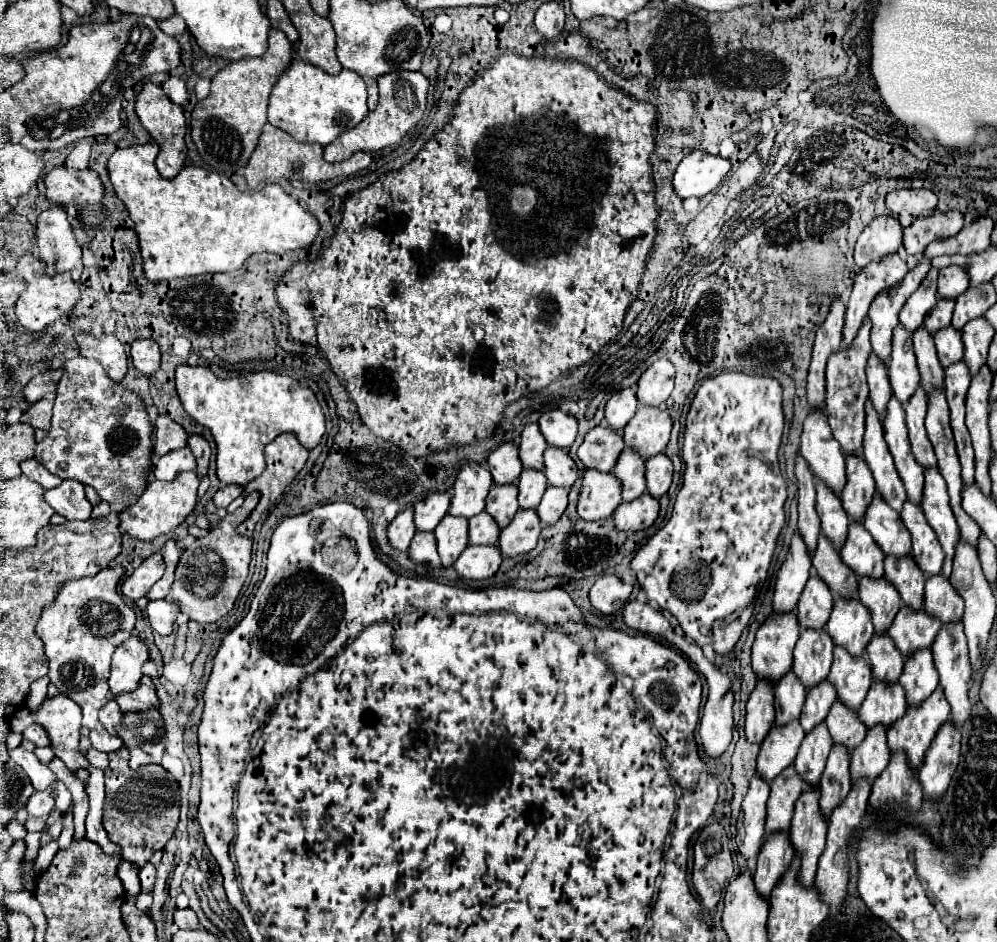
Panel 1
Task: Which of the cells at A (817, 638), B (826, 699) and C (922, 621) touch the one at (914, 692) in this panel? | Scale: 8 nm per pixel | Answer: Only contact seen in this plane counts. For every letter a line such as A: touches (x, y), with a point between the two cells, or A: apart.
A: apart
B: apart
C: touches (916, 650)

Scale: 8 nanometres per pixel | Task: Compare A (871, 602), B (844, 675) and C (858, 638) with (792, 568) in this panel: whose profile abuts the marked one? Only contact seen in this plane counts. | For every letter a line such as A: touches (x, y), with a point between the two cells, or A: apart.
A: apart
B: apart
C: apart

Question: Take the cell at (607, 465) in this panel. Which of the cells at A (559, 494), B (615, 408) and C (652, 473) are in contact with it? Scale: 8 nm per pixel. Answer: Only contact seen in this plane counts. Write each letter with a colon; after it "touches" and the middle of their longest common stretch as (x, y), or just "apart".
A: apart
B: touches (613, 428)
C: apart

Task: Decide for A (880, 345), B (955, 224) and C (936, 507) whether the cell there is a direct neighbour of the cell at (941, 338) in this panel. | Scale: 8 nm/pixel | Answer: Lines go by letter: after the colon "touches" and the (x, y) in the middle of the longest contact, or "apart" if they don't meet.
A: apart
B: apart
C: apart

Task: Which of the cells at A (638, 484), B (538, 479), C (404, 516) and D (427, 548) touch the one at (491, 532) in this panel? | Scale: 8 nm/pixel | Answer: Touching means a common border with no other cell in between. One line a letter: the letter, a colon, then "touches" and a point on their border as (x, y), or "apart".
A: apart
B: apart
C: apart
D: apart

